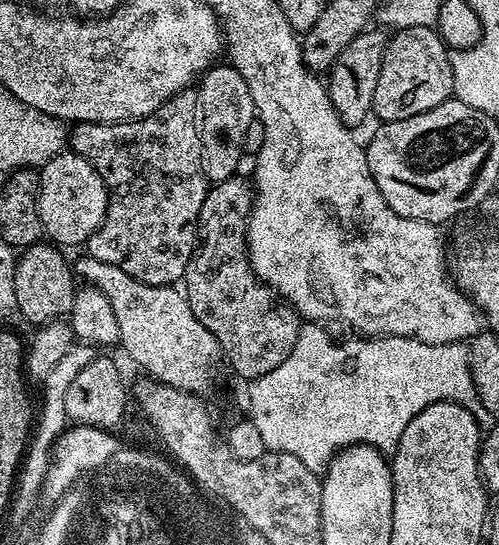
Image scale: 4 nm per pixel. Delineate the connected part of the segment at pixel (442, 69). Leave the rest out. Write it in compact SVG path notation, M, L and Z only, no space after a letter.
M414 26L393 31L384 51L382 66L378 70L378 86L374 86L371 115L377 116L377 121L380 122L414 118L414 114L434 110L434 106L453 99L453 86L454 74L452 73L450 49L435 27Z

